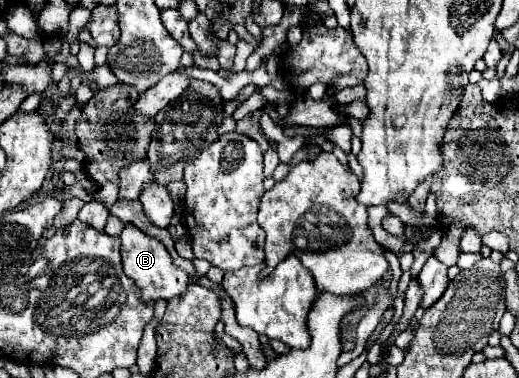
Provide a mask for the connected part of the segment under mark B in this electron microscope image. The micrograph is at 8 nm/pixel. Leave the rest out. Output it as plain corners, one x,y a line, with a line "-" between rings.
126,225
122,235
120,235
120,241
122,241
122,267
124,267
124,273
142,291
142,295
140,295
142,303
156,303
158,299
170,301
170,299
180,297
180,295
186,293
186,287
190,285
188,273
174,265
172,255
166,251
166,247
158,239
148,237
140,229
136,229
134,225

